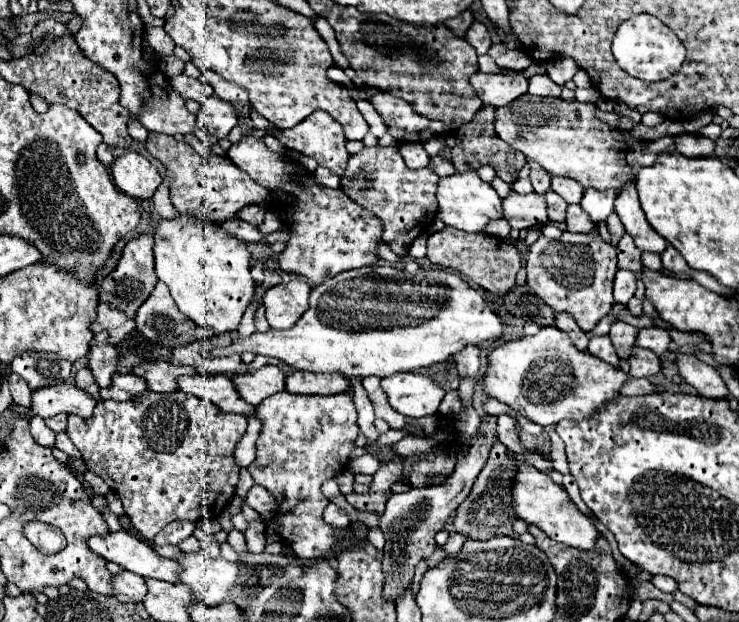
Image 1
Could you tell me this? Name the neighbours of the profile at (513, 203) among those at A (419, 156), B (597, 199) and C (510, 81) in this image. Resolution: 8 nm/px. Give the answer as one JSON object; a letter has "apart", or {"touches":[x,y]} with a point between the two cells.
{"A":"apart","B":"apart","C":"apart"}

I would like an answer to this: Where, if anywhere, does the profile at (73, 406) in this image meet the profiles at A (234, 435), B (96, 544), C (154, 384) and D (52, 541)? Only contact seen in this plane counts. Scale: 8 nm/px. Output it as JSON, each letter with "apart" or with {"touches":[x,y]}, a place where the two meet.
{"A":{"touches":[82,416]},"B":"apart","C":"apart","D":"apart"}

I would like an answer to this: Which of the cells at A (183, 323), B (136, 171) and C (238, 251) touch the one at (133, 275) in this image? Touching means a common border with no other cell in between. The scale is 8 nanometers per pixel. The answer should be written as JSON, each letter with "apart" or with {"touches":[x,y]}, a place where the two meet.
{"A":{"touches":[146,298]},"B":"apart","C":{"touches":[153,258]}}

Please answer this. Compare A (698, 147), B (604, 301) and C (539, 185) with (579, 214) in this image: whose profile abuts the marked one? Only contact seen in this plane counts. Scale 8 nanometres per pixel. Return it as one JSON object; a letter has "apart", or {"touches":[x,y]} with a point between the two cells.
{"A":"apart","B":{"touches":[580,232]},"C":"apart"}

